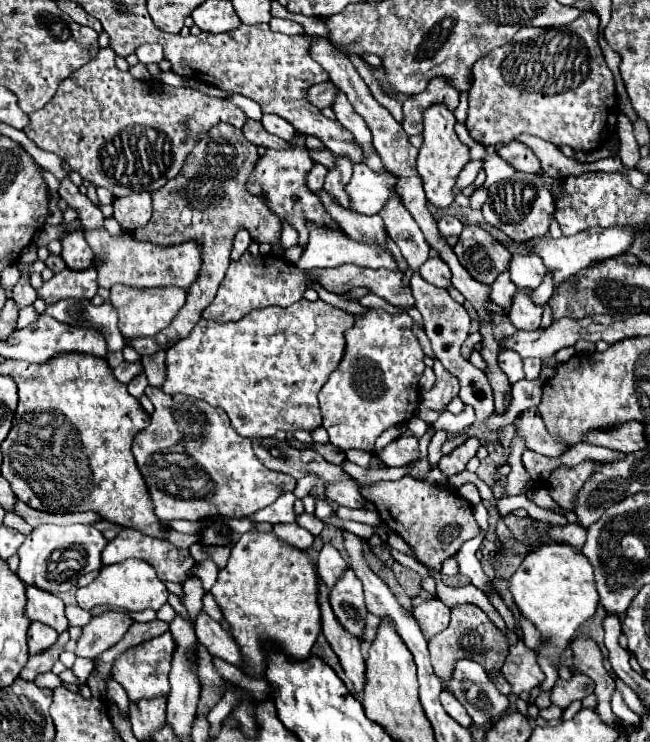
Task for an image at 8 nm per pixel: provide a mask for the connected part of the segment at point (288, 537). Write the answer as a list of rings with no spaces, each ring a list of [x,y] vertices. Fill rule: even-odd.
[[[273,524],[273,534],[299,550],[307,550],[313,544],[313,534],[299,524]]]

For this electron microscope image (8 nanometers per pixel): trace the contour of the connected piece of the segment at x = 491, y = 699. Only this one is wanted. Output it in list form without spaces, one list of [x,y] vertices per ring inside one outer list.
[[[463,658],[453,664],[453,670],[455,672],[451,674],[451,680],[447,680],[447,686],[477,726],[505,714],[509,700],[487,678],[483,666]]]

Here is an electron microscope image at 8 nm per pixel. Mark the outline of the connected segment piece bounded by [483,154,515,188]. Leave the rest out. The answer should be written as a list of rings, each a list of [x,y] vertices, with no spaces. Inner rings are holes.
[[[487,154],[485,156],[485,164],[483,164],[483,168],[485,168],[485,172],[487,172],[487,180],[485,180],[485,188],[489,188],[491,184],[495,184],[495,182],[499,182],[499,180],[507,180],[507,178],[511,178],[513,176],[513,168],[507,164],[507,162],[503,162],[503,158],[499,158],[497,154]]]

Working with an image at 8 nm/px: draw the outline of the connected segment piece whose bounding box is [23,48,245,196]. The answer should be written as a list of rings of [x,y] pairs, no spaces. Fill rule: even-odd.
[[[103,48],[93,60],[61,80],[51,102],[29,114],[29,120],[31,122],[23,132],[39,148],[61,156],[71,170],[79,172],[95,186],[103,186],[115,196],[127,196],[131,192],[159,190],[165,182],[179,174],[185,158],[195,148],[195,142],[207,136],[211,126],[229,122],[235,128],[241,128],[245,114],[235,104],[223,98],[207,96],[193,88],[173,88],[161,82],[137,80],[129,72],[123,72],[115,66],[115,52],[111,48]]]

